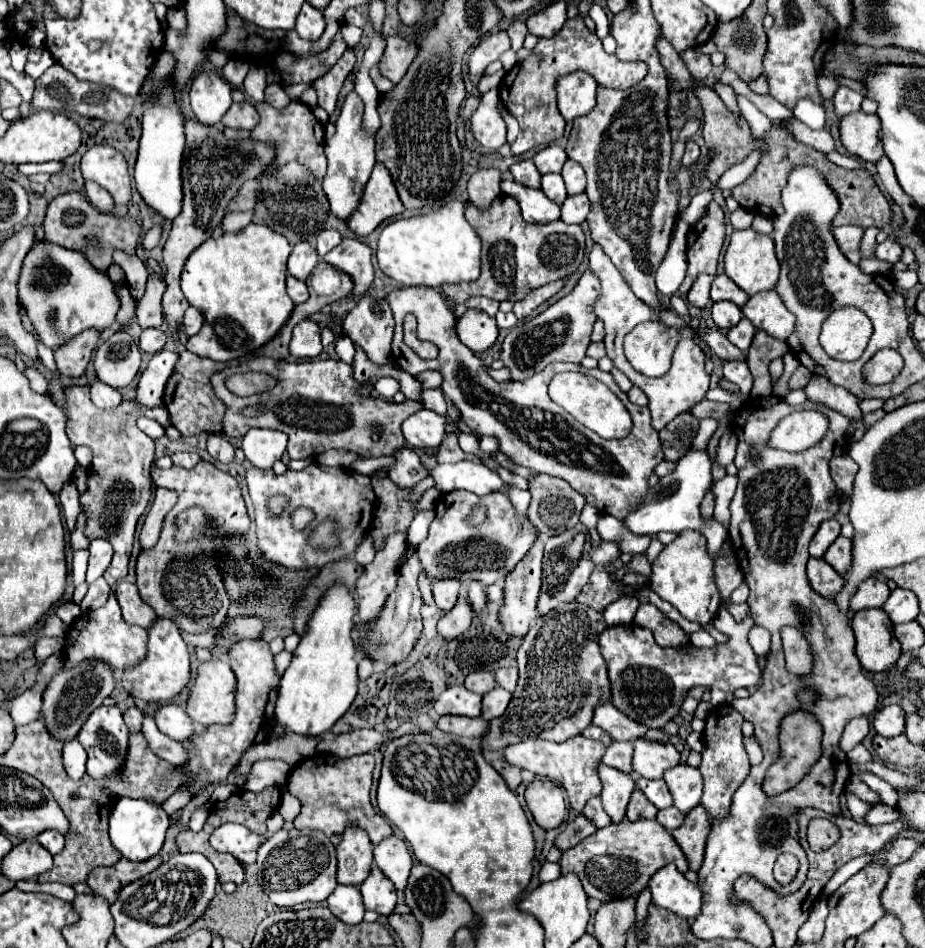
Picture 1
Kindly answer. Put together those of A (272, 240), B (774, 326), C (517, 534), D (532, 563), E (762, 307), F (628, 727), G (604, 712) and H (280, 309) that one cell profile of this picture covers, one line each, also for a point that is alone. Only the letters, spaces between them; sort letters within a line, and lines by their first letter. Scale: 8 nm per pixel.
A H
B E
C
D
F G

